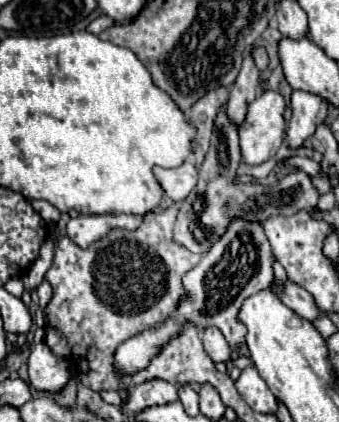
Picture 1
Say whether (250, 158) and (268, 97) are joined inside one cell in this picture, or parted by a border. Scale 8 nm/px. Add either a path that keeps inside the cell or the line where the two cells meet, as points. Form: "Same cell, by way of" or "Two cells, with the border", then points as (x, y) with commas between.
Same cell, by way of (249, 150)

